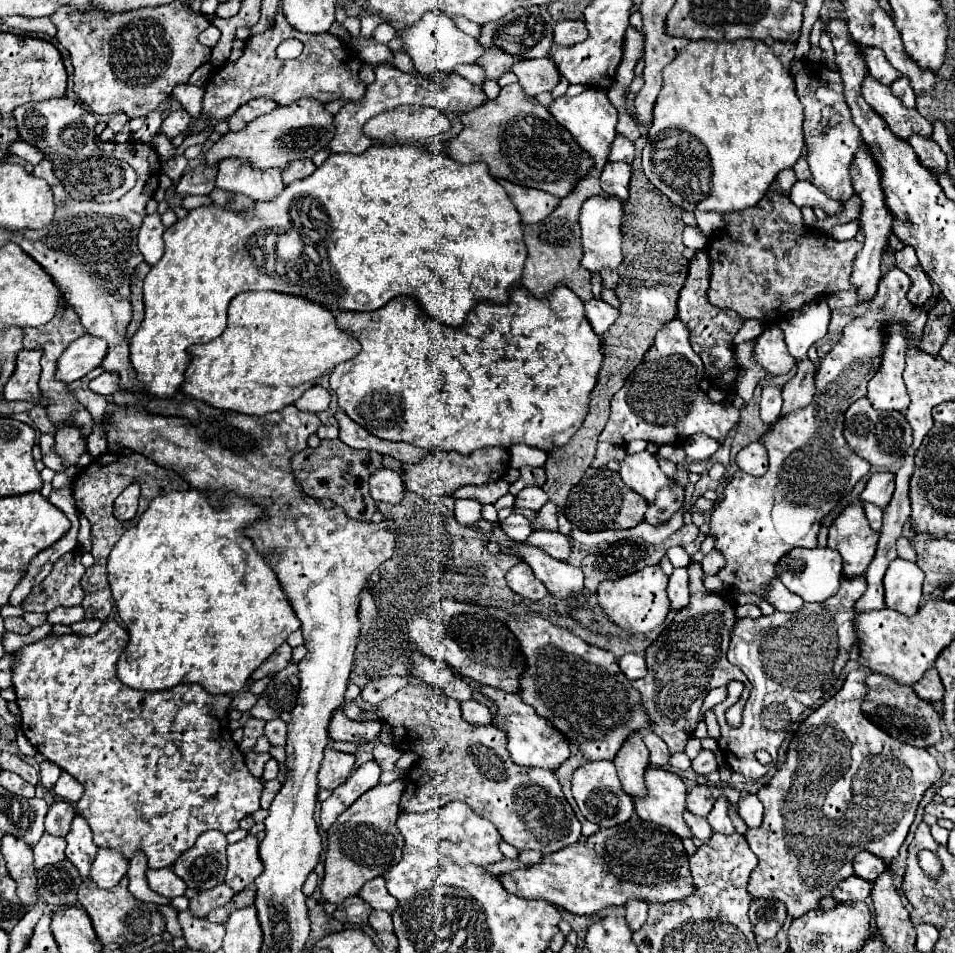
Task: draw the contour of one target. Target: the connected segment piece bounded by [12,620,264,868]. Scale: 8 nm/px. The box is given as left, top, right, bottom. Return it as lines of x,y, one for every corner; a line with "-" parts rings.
106,620
102,622
102,628
92,634
92,636
78,636
78,634
68,634
68,636
46,636
44,640
24,646
20,652
16,652
16,666
12,668
12,680
14,680
14,690
18,696
18,706
22,712
22,732
30,740
30,744
46,756
46,760
54,762
60,766
64,772
72,774
82,786
84,794
82,798
74,804
76,812
86,818
94,832
94,844
100,848
110,848
118,854
122,854
126,860
132,860
136,852
142,852
148,860
148,868
166,868
172,866
188,848
194,846
196,838
202,832
208,830
220,830
220,832
232,832
238,828
238,822
244,816
250,816
252,812
258,810
260,806
260,794
264,790
264,780
256,778
250,774
244,762
244,754
238,752
236,742
230,736
228,730
228,704
230,696
228,694
210,694
206,692
200,684
178,684
170,690
162,692
144,692
144,690
134,690
122,684
116,678
116,662
120,656
120,650
124,650
128,642
128,632
122,628
118,622

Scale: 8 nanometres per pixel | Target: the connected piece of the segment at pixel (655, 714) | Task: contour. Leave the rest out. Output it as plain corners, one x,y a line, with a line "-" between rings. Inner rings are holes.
690,562
690,602
684,610
680,610
674,616
674,622
664,630
664,634
660,634
646,650
646,664
648,664
648,674
642,680
632,682
632,686
636,690
642,692
642,696
646,698
646,712
654,718
654,734
658,734
670,748
670,752
684,752
684,744
686,740
692,736
698,720
702,718
700,708
704,698
708,696
708,692
712,688
718,686
726,686
730,680
740,680
746,682
746,674
728,662
726,652
728,652
728,638
730,638
730,630
736,622
734,616
734,604
732,602
724,602
718,594
712,594
704,588
702,584
702,568
696,562

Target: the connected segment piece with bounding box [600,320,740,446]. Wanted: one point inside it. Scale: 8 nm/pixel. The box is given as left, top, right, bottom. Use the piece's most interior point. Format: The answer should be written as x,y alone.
662,402

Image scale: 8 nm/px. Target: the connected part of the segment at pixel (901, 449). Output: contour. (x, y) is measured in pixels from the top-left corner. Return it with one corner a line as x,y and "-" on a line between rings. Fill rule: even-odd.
868,398
856,400
844,414
844,438
852,452
856,452
860,458
868,460
874,468
886,468
890,470
904,452
912,446
912,428
902,416
902,412
896,410
876,410

